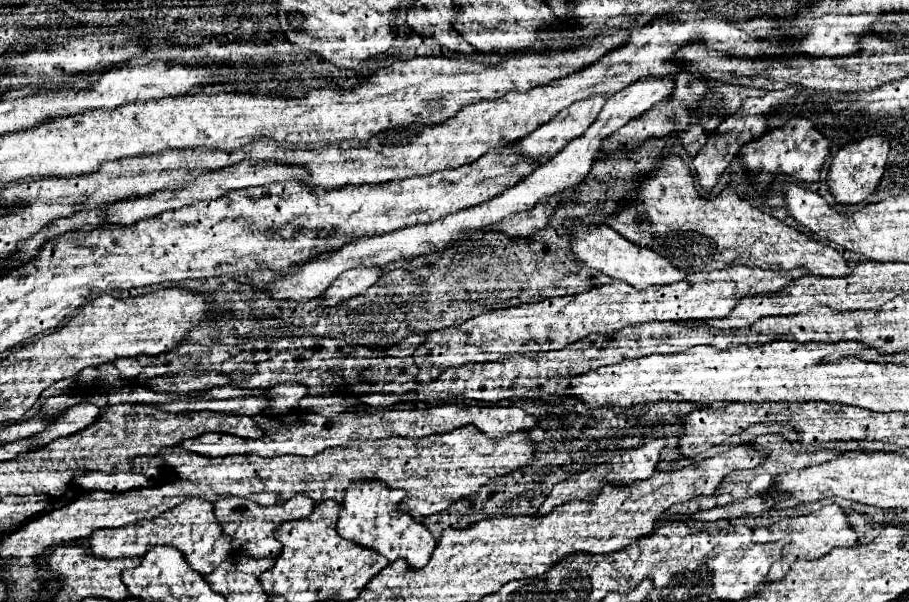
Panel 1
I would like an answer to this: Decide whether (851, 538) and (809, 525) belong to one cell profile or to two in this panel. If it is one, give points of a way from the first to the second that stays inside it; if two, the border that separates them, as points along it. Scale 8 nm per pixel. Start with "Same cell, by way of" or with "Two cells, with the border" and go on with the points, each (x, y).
Same cell, by way of (813, 531)

